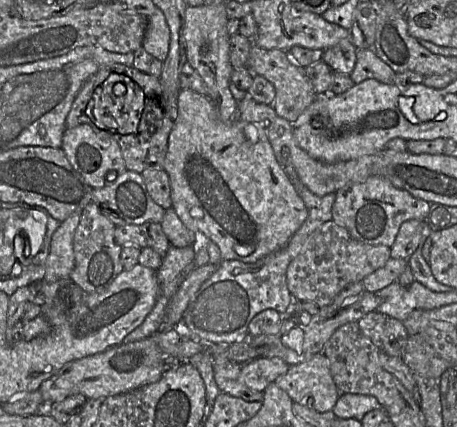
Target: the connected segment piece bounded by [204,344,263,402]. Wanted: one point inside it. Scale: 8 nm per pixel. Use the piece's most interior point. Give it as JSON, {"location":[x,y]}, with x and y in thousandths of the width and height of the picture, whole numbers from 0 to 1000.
{"location":[495,871]}

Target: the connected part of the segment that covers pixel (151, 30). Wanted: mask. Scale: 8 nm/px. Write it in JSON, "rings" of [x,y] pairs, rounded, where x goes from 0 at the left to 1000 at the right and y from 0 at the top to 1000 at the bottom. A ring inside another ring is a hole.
{"rings":[[[344,16],[337,30],[324,40],[324,56],[311,110],[333,131],[359,145],[372,108],[372,68],[363,42]]]}

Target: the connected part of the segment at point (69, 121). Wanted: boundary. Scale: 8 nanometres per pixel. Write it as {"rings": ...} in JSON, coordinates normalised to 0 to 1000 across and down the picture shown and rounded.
{"rings":[[[260,148],[232,150],[223,155],[182,194],[179,204],[171,213],[144,276],[144,300],[158,300],[182,288],[193,288],[197,293],[204,290],[197,276],[188,269],[190,244],[199,232],[204,213],[219,201],[241,173],[280,178],[295,194],[302,192],[304,183],[313,183],[313,178],[324,176],[293,157],[280,157]]]}

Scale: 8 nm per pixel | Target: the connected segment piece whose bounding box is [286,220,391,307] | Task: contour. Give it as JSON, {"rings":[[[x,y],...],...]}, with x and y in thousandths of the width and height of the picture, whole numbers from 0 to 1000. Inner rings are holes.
{"rings":[[[722,515],[674,557],[661,585],[635,614],[626,635],[630,677],[646,705],[685,707],[700,719],[722,717],[753,672],[792,658],[838,625],[853,604],[853,578],[792,569]]]}

